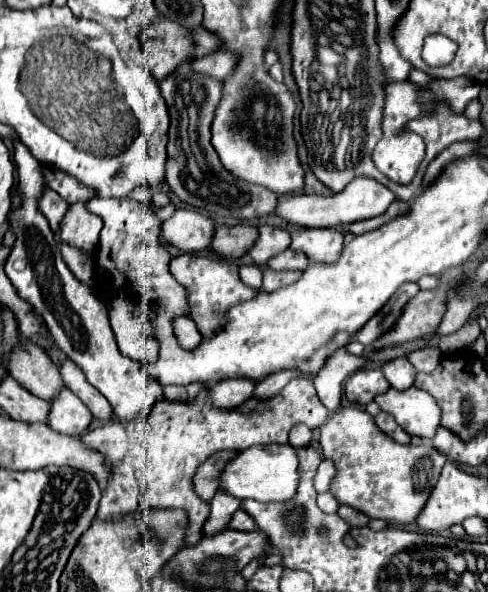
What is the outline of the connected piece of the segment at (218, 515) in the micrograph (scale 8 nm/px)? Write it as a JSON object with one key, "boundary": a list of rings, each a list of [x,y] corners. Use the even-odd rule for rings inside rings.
{"boundary":[[[218,491],[210,501],[210,517],[204,525],[204,535],[216,535],[220,531],[226,531],[226,525],[230,523],[236,509],[240,509],[240,501],[232,499],[232,495],[220,495]]]}

